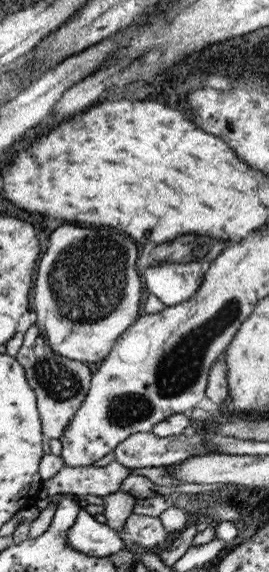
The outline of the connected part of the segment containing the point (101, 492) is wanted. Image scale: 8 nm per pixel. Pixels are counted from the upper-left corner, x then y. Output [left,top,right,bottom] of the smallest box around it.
[38,461,131,498]

